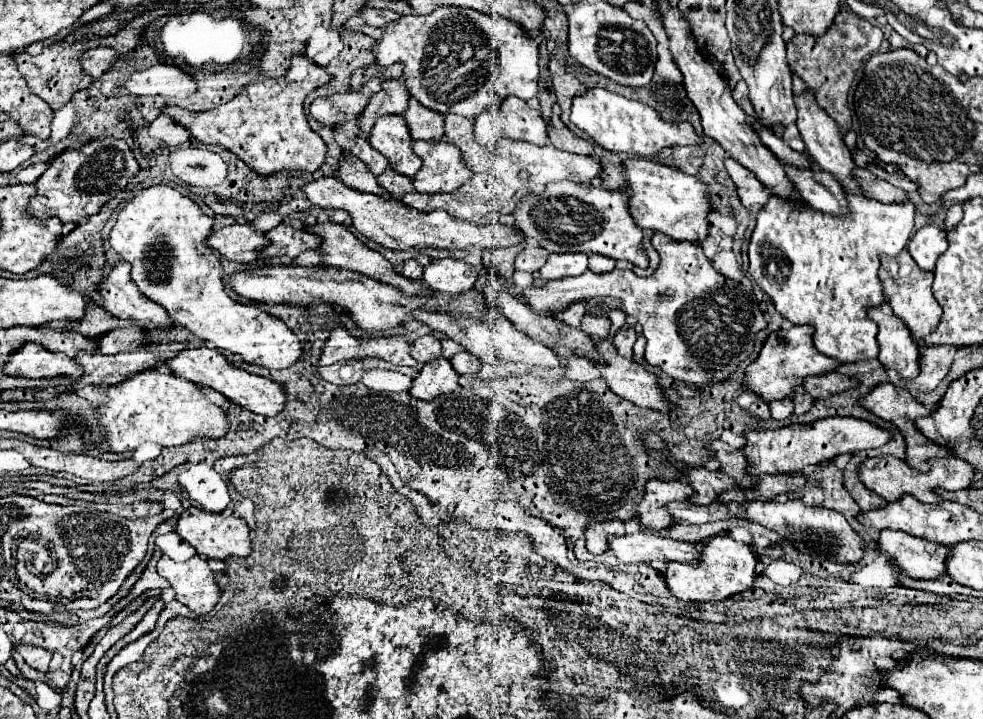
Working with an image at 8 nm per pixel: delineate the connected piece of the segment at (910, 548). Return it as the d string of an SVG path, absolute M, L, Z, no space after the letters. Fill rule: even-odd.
M882 530L876 544L878 552L888 554L910 578L938 580L946 574L950 548L944 544L914 538L900 530Z

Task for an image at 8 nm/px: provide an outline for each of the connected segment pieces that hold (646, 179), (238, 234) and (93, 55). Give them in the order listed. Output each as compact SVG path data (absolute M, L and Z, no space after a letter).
M632 158L624 166L626 188L630 188L630 214L640 228L662 232L678 242L702 242L708 236L708 214L712 204L708 200L708 188L690 174L676 168L662 166L646 158Z
M234 224L212 232L206 238L206 246L216 250L226 260L248 264L262 254L266 246L266 236L252 230L248 224Z
M110 46L92 48L82 56L82 66L92 78L100 78L110 66L114 66L114 62L118 62L118 52L114 48L110 50Z

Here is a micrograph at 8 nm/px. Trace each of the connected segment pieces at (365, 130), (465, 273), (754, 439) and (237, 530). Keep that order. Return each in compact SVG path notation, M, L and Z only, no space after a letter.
M398 78L398 80L386 80L382 84L382 90L378 94L374 94L374 98L366 106L364 114L358 118L360 134L368 138L374 122L380 116L388 116L388 114L402 116L406 112L406 108L408 108L408 98L410 98L410 94L408 94L402 78Z
M444 258L444 260L430 262L430 266L426 266L424 270L422 280L436 292L460 294L464 290L474 288L476 270L464 260Z
M822 418L812 424L792 424L778 430L750 430L746 434L748 444L744 446L744 454L750 464L752 476L766 474L794 474L802 472L808 464L826 464L834 456L854 454L868 448L880 448L890 442L892 434L882 430L866 420L858 418Z
M188 508L180 516L180 520L176 524L176 532L190 546L194 546L200 556L206 556L206 558L216 558L216 560L226 560L230 556L246 558L252 550L250 528L248 528L246 520L236 518L236 516L222 516L222 514L212 514L212 512L200 510L200 508Z

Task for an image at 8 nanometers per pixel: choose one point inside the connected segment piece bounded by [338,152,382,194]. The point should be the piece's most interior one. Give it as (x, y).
(351, 172)

